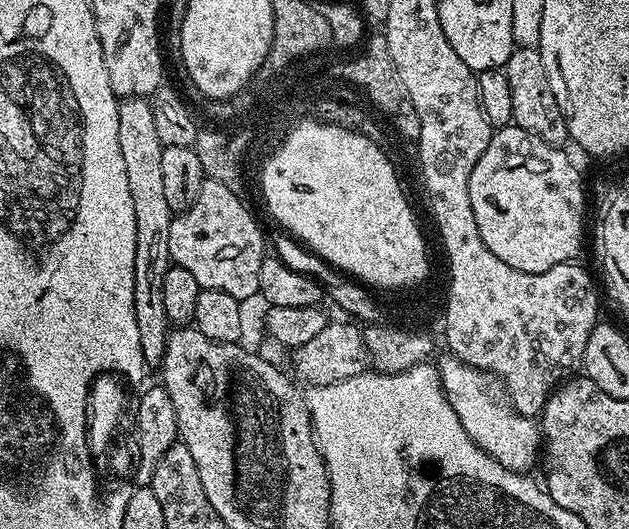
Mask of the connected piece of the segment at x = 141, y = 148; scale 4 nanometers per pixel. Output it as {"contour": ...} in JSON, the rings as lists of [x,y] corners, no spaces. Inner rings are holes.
{"contour":[[[130,96],[119,101],[118,150],[126,166],[126,186],[130,186],[130,199],[134,201],[134,318],[138,322],[138,338],[142,342],[145,365],[159,365],[164,359],[170,325],[166,318],[166,305],[162,303],[162,282],[172,264],[170,254],[170,222],[173,212],[166,203],[162,183],[163,142],[154,127],[154,110],[143,96]]]}

